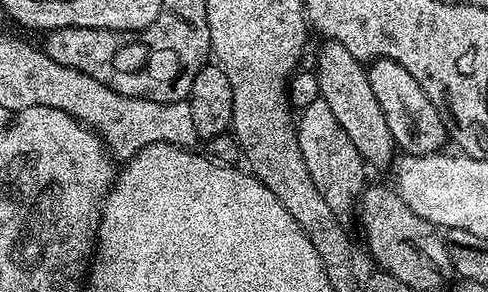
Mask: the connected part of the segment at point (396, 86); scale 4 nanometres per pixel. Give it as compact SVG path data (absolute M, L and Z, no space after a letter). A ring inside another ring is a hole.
M374 59L366 67L366 72L369 88L373 88L373 96L377 96L377 104L381 104L385 120L389 120L396 147L403 154L433 154L446 147L443 145L449 142L449 131L440 107L423 91L421 84L417 84L417 80L397 64L397 60Z

